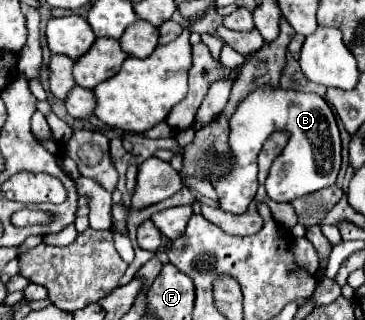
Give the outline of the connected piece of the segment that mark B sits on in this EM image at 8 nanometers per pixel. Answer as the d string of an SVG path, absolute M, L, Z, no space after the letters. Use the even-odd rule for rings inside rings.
M256 87L238 103L236 111L228 117L228 123L232 129L228 137L232 171L224 173L224 177L212 177L212 185L224 211L244 213L254 199L256 157L264 141L276 131L286 131L290 137L282 153L273 161L265 181L270 199L290 203L336 183L340 171L340 131L330 105L320 95L282 87Z

